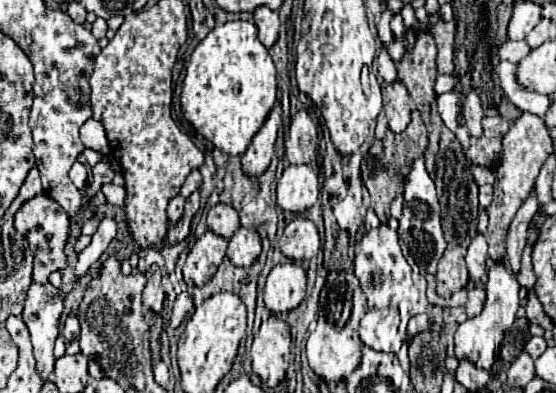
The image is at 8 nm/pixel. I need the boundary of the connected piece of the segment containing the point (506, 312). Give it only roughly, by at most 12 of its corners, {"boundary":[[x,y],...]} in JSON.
{"boundary":[[489,269],[481,315],[455,331],[457,361],[489,371],[519,309],[519,283]]}

